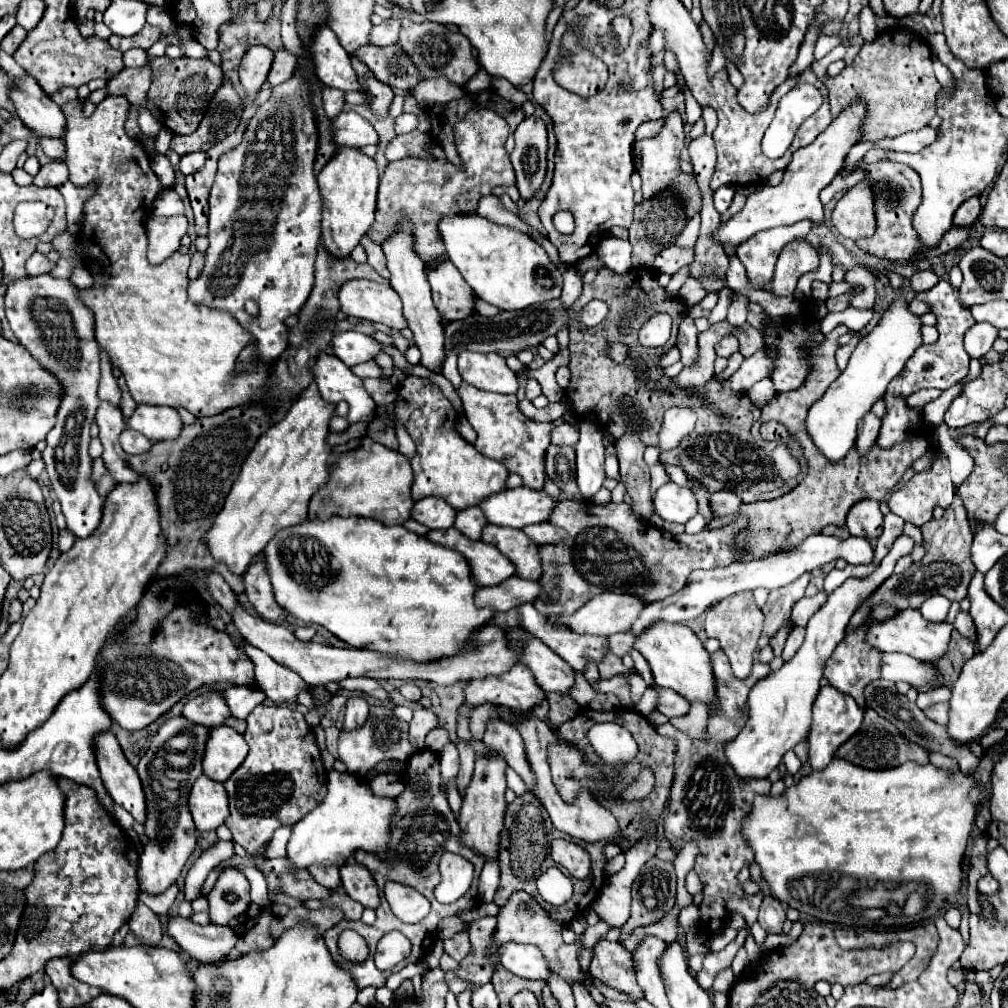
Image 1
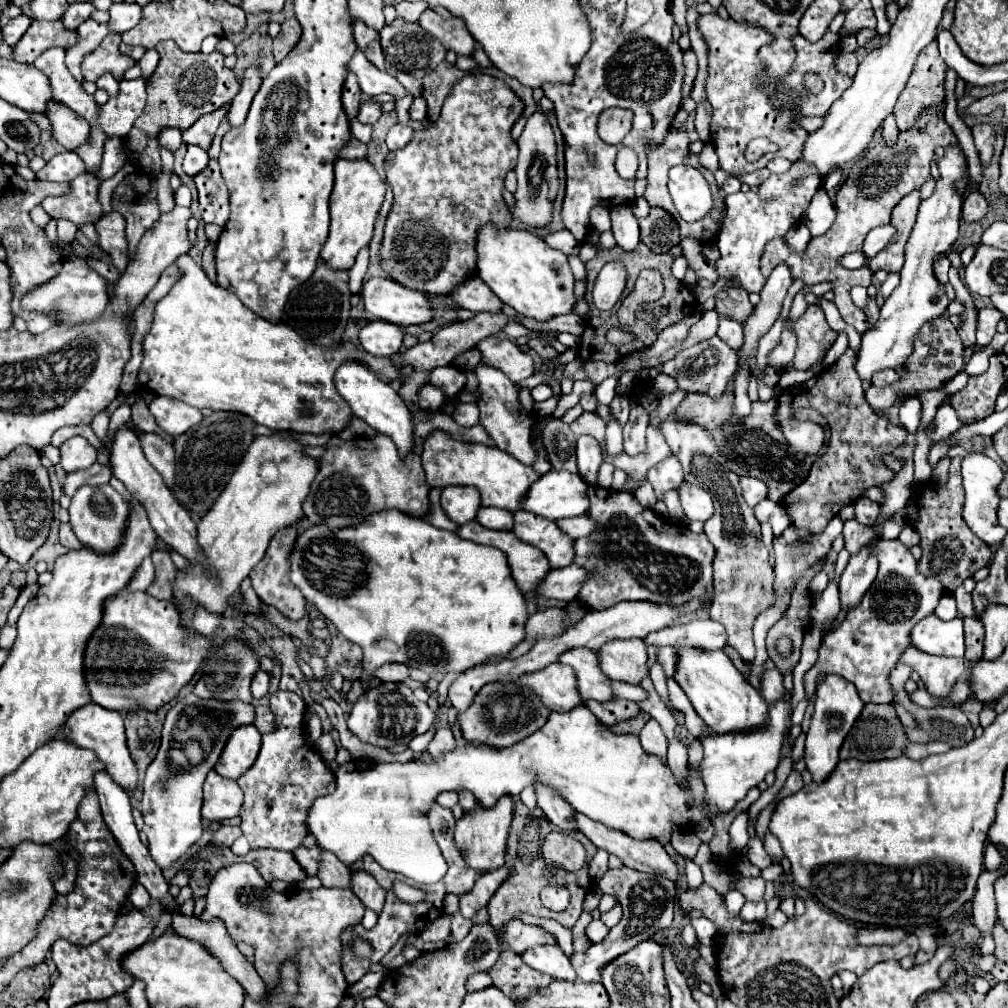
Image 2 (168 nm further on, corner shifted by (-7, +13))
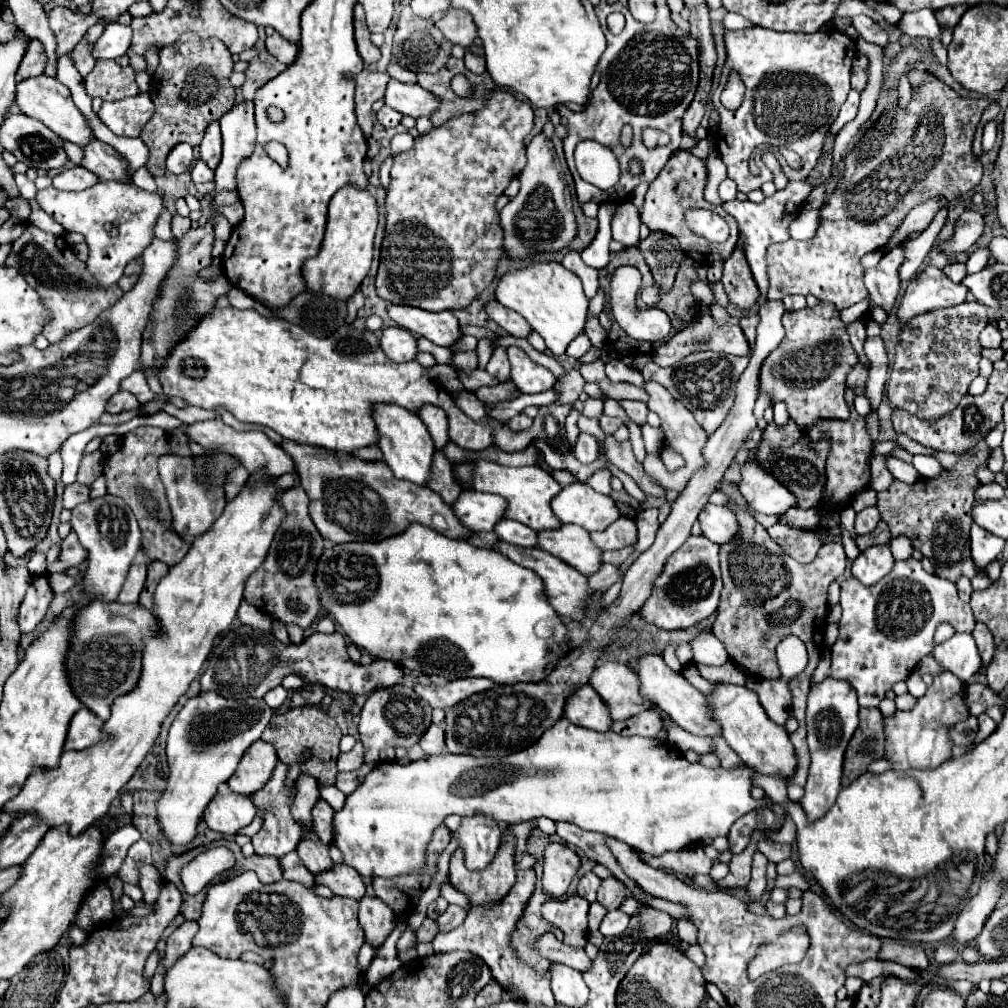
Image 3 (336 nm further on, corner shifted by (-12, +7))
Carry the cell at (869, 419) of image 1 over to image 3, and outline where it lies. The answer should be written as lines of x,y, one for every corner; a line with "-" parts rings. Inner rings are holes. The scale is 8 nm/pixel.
962,302
952,308
936,308
926,314
914,316
906,322
898,334
896,358
888,378
888,398
894,408
902,408
912,416
926,422
936,422
958,406
962,396
968,394
970,382
978,376
978,362
982,358
978,334
988,324
988,308
978,302

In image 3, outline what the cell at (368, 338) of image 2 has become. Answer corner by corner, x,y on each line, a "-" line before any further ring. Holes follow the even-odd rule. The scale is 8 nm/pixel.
400,326
384,328
380,336
380,346
386,350
386,356
394,362
410,362
418,354
416,336

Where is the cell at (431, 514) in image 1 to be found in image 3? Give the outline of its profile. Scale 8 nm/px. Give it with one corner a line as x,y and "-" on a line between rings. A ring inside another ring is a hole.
464,490
452,508
472,532
492,532
494,526
504,518
506,502
496,494

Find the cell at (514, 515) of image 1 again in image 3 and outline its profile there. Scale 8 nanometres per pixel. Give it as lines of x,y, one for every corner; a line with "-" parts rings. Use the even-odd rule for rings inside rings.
584,482
562,488
552,500
552,510
564,524
578,524
588,532
602,532
620,516
620,510
610,496
594,492

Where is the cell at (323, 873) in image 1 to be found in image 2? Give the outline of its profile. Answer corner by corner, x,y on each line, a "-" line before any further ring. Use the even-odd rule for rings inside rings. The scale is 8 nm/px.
313,846
313,848
297,848
293,850
293,856
297,856
297,862
301,864
301,868
305,868
307,876
315,876
319,870
319,862
321,862
321,848

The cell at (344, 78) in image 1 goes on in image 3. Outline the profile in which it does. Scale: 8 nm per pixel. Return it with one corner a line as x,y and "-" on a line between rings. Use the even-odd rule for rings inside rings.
398,80
388,82
384,98
386,98
388,106
392,106
400,114
412,116
412,118
432,116
440,108
440,102
432,92
424,90
418,84
404,84

